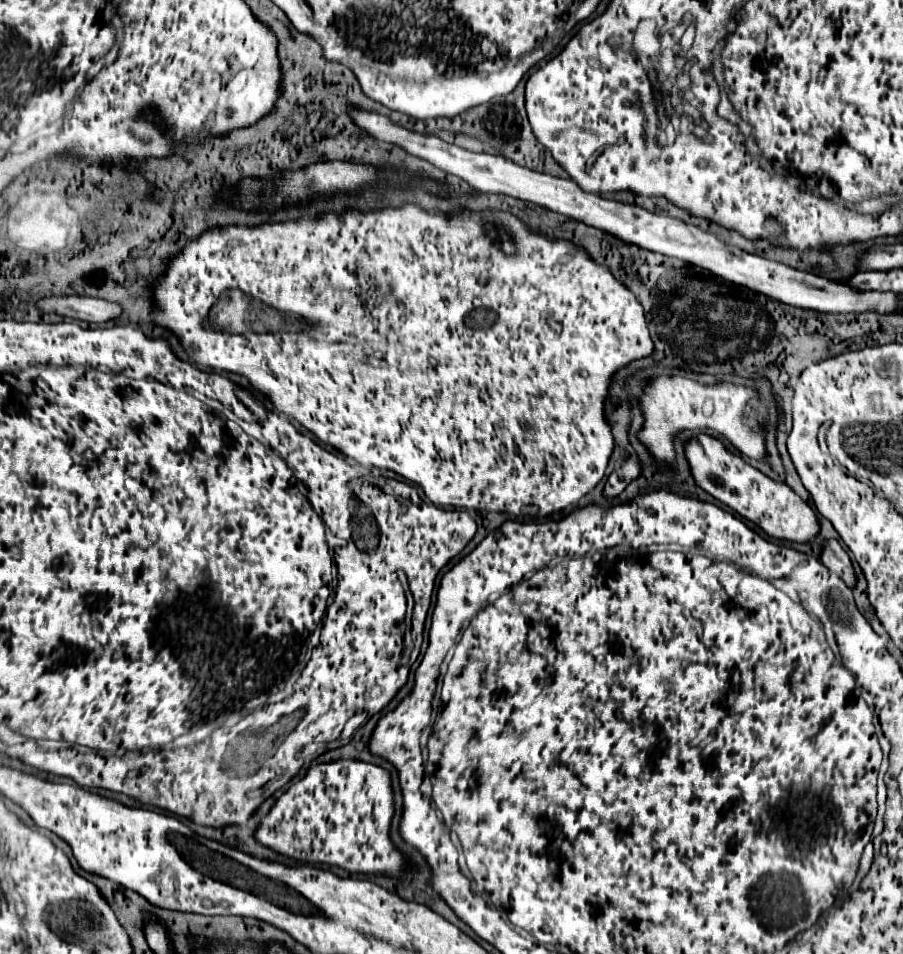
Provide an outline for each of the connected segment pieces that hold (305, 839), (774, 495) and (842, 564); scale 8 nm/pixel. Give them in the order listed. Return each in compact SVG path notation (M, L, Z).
M333 761L311 765L307 775L291 785L255 831L265 847L305 863L323 863L351 873L385 873L405 879L405 859L389 841L393 789L389 771L363 761Z
M705 433L697 435L697 439L699 441L691 439L685 443L685 459L689 463L693 481L703 491L707 491L715 499L731 507L741 517L759 525L769 537L803 543L819 533L819 523L813 509L799 495L795 495L785 483L773 481L759 469L745 463L735 453L729 453L729 449L719 439Z
M829 539L829 541L823 541L821 545L821 555L819 555L821 563L835 571L847 587L853 587L855 585L855 573L853 573L853 565L851 565L851 559L847 555L847 551L841 547L839 541L835 539Z

